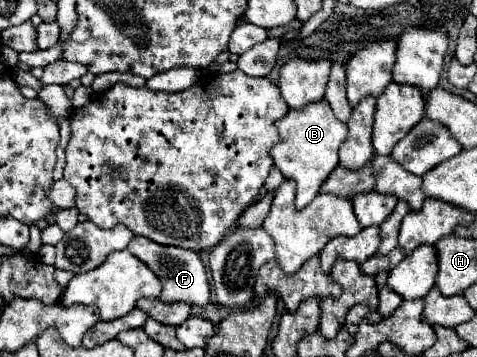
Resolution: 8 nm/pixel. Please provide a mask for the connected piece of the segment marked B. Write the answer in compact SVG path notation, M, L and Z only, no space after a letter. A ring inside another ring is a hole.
M321 100L319 104L311 104L305 112L287 112L283 120L275 122L279 130L279 142L271 148L273 164L281 170L287 180L295 180L297 184L297 198L295 208L305 208L317 194L321 184L339 164L339 148L347 140L347 126L339 124L327 102Z

